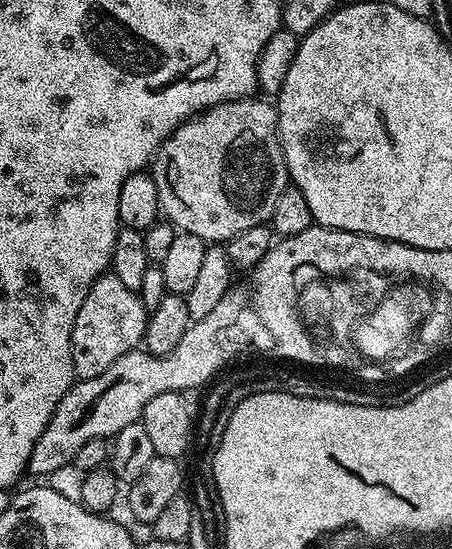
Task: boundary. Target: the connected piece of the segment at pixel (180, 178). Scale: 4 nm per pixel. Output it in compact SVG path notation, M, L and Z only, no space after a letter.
M260 96L244 97L238 101L224 101L215 107L198 113L197 116L184 121L178 129L170 135L166 141L157 148L157 156L151 162L151 172L155 179L155 187L159 187L159 203L161 212L167 218L170 225L180 232L199 235L206 243L227 243L235 235L243 235L243 231L251 231L251 227L259 227L269 222L275 211L275 203L279 195L291 184L289 172L285 166L285 156L281 146L281 137L277 133L277 107L272 100L262 99Z

